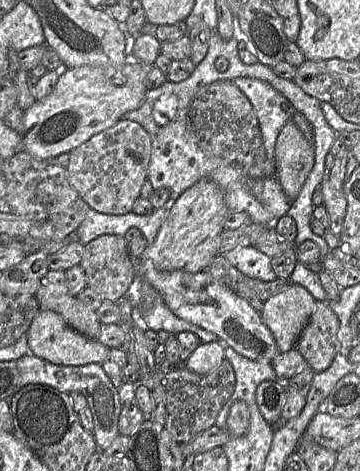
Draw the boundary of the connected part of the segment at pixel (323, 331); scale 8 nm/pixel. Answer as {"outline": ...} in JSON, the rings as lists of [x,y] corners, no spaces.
{"outline":[[[316,301],[315,310],[296,343],[298,352],[316,373],[327,370],[334,360],[339,327],[330,304]]]}

